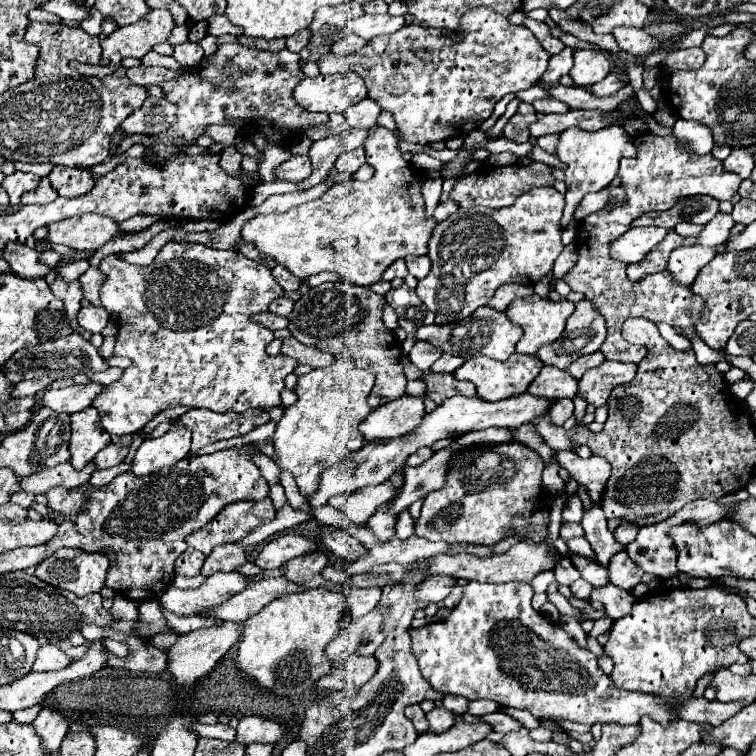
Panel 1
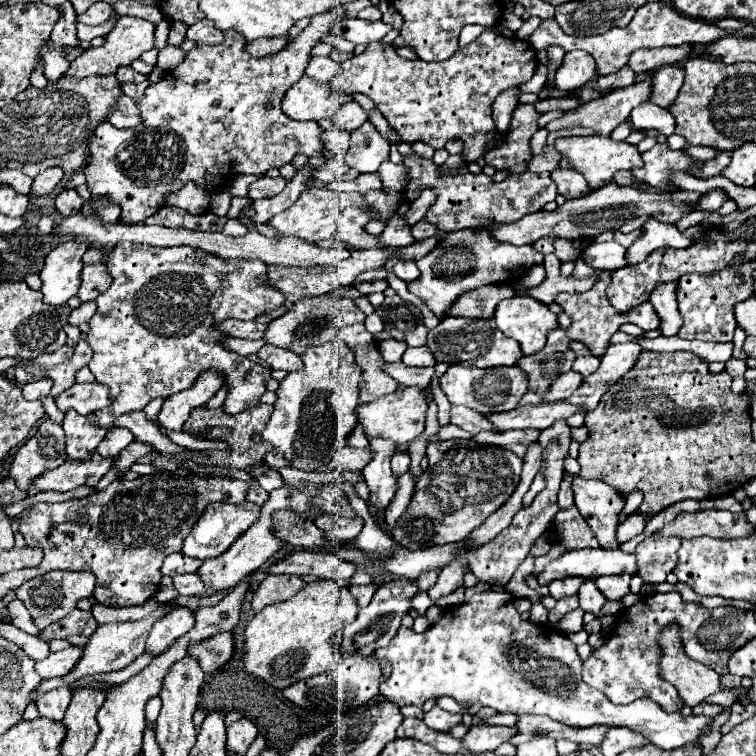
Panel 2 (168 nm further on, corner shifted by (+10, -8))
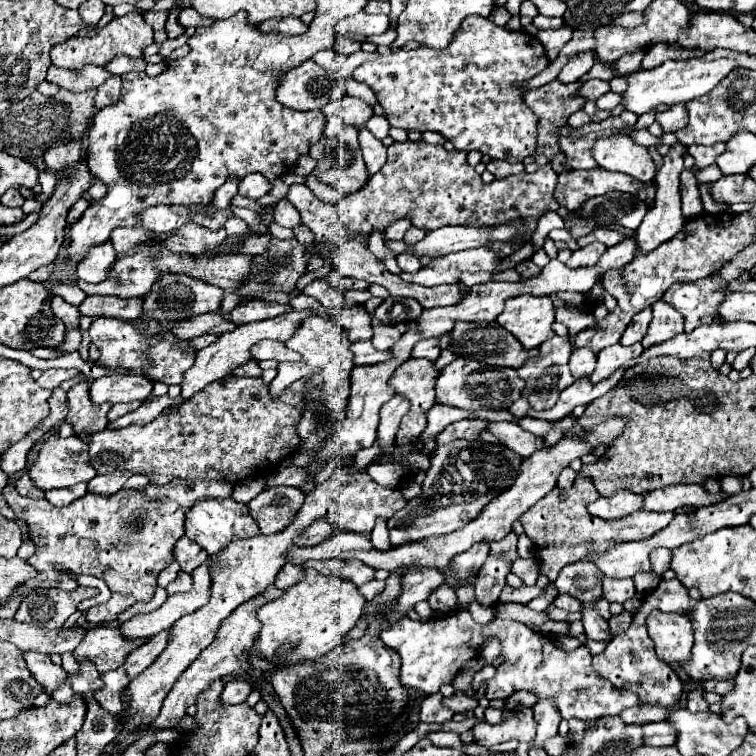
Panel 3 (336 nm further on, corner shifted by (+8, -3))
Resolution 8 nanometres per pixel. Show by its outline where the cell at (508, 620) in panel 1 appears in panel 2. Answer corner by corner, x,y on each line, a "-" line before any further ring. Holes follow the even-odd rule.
506,590
476,592
470,602
446,610
442,618
422,634
416,634
410,628
400,628
386,648
374,652
374,658
390,662
392,674
388,676
386,682
380,684
380,692
398,706
410,706
410,704
422,706
430,698
452,696
458,704
466,706
480,704
480,706
490,706
496,712
512,712
512,714
542,714
574,728
626,726
634,732
640,732
654,746
668,750
698,742
700,734
708,732
708,726
712,722
706,716
682,716
680,712
666,712
648,698
634,700
632,704
626,706
612,704
602,692
594,690
582,680
582,660
572,640
554,628
536,626
532,622
522,620
514,606
514,596

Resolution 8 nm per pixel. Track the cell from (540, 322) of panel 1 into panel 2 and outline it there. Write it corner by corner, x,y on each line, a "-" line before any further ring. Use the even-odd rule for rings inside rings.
514,296
496,306
496,326
502,334
520,342
522,354
530,356
544,348
548,328
558,326
558,316
532,296

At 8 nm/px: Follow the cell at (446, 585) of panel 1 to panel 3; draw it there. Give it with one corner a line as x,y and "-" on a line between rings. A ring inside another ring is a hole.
484,541
476,543
470,549
462,551
462,555
456,555
452,559
454,565
456,565
456,569
450,569
450,571
454,573
454,577
458,581
464,581
464,579
472,577
482,567
482,563
486,561
488,553
490,553
490,545
488,543
484,543

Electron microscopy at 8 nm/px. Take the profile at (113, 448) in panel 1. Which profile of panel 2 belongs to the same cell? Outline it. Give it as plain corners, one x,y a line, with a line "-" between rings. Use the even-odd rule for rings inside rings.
114,428
112,432
106,434
106,438
100,442
96,452
102,458
114,458
122,448
126,448
134,440
134,434
128,428

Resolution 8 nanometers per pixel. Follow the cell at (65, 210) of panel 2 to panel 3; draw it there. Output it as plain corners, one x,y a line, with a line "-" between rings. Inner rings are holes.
80,199
80,201
70,209
70,213
68,213
68,223
70,223
70,225
76,223
76,221
84,215
84,211
88,209
88,205
90,205
90,203
88,203
86,199

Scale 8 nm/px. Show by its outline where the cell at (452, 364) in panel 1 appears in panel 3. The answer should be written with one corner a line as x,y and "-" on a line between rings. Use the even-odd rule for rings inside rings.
370,341
366,343
352,343
350,351
354,353
354,363
356,365
374,365
390,359
390,351
378,351
372,347

